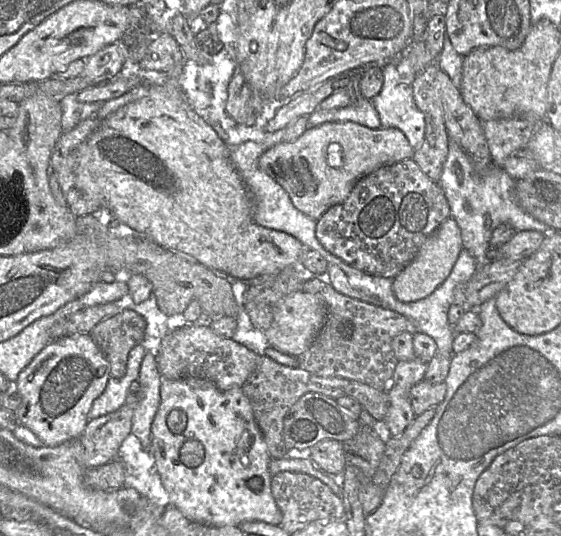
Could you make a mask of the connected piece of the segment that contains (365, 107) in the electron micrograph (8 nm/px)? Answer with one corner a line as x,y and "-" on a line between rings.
355,99
351,105
333,110
321,110
319,107
307,116
308,128
327,122
354,122
370,129
381,127
378,113
372,100

